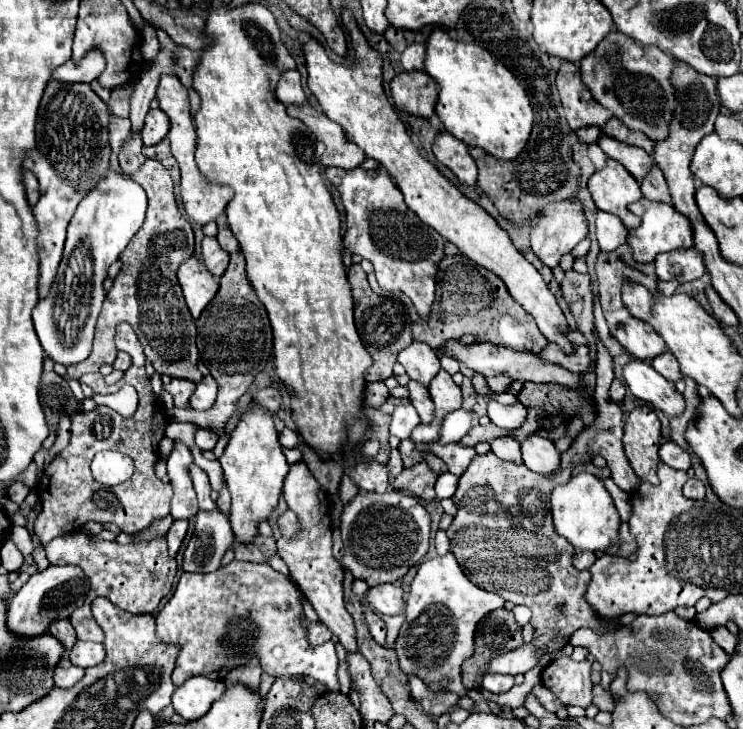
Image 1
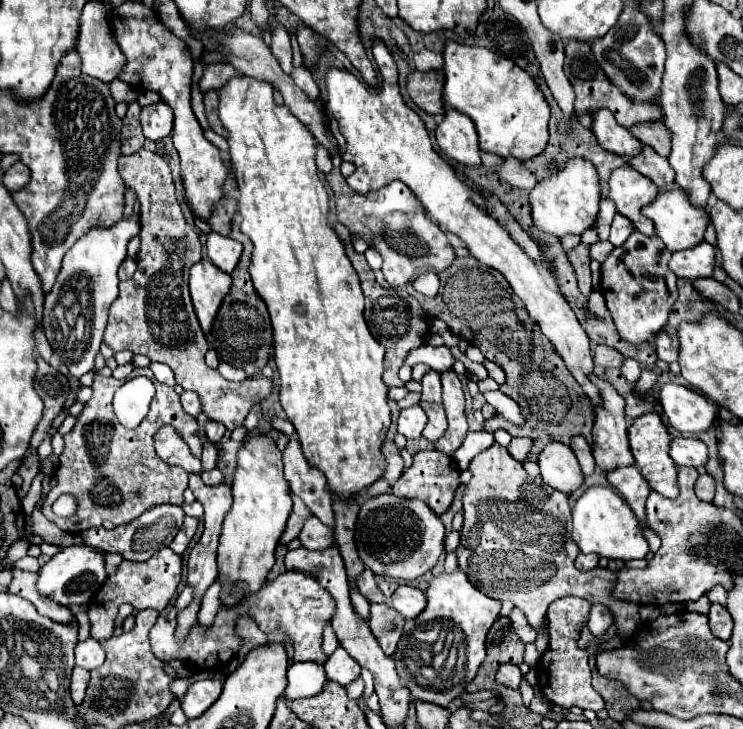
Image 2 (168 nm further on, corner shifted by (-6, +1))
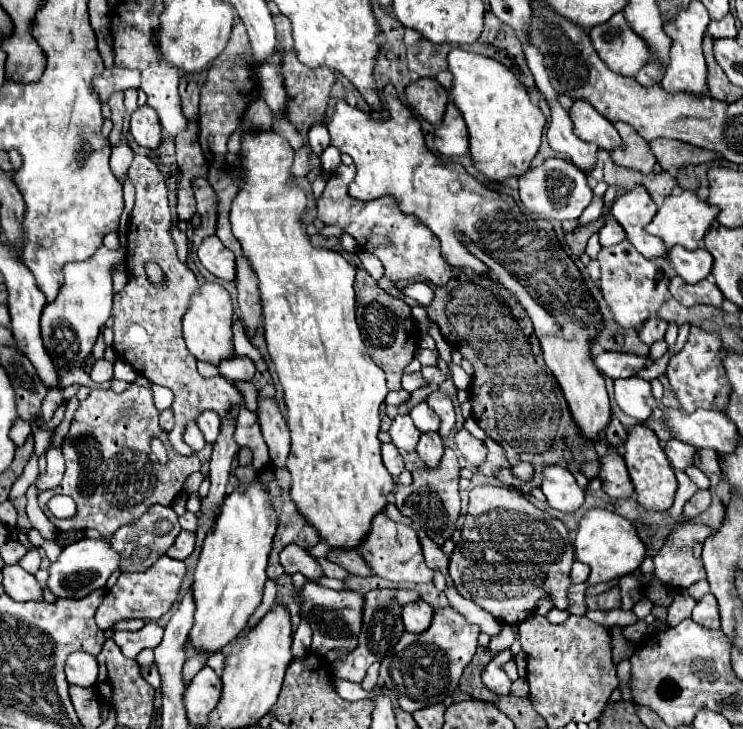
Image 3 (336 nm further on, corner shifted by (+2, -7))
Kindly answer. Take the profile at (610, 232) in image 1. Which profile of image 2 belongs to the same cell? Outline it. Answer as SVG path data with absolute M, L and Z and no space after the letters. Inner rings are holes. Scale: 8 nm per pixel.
M615 214L613 224L611 224L609 242L611 242L613 246L621 246L621 244L629 238L629 234L631 234L633 230L635 230L635 228L633 228L633 224L631 224L629 218L625 218L625 216L621 216L621 214Z

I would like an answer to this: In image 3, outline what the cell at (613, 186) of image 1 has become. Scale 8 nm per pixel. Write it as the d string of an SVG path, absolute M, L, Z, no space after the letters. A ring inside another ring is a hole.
M635 186L633 190L627 190L623 194L619 192L611 206L611 216L623 226L623 230L627 232L627 240L645 258L667 256L665 244L661 244L661 240L657 240L655 236L647 234L643 228L651 222L655 212L657 206L643 186Z

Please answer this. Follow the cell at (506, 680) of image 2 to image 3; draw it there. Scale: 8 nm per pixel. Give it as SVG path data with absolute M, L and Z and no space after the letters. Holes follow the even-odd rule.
M505 650L497 658L493 658L483 670L483 684L495 694L509 694L511 690L511 680L503 670L503 664L509 660L511 660L511 652Z

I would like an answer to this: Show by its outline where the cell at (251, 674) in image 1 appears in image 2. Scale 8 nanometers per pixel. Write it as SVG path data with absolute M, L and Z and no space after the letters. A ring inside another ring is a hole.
M241 616L237 622L239 622L239 624L237 624L237 636L241 636L241 648L239 648L241 652L237 652L237 658L243 660L245 654L247 654L253 646L257 646L257 644L267 644L269 638L267 638L265 632L259 630L259 626L255 624L253 618Z

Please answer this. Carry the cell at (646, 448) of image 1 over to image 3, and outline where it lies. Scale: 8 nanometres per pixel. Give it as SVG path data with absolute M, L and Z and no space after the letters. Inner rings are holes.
M637 424L629 432L629 436L627 436L627 440L625 440L623 446L625 446L623 458L625 458L627 470L629 470L633 488L637 492L637 502L641 506L645 506L647 510L657 510L657 512L669 510L671 504L673 504L675 490L677 490L677 480L675 480L673 468L667 462L667 456L663 452L663 448L659 446L657 434L651 428L647 428L645 424Z

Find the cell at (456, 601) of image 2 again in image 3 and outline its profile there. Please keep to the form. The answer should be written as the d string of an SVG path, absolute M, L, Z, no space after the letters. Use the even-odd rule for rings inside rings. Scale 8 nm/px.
M453 606L435 608L431 626L425 632L401 634L401 640L395 644L393 652L381 662L379 678L385 688L397 696L397 702L405 712L415 712L445 702L457 690L459 678L477 650L479 632L479 626L469 624Z

